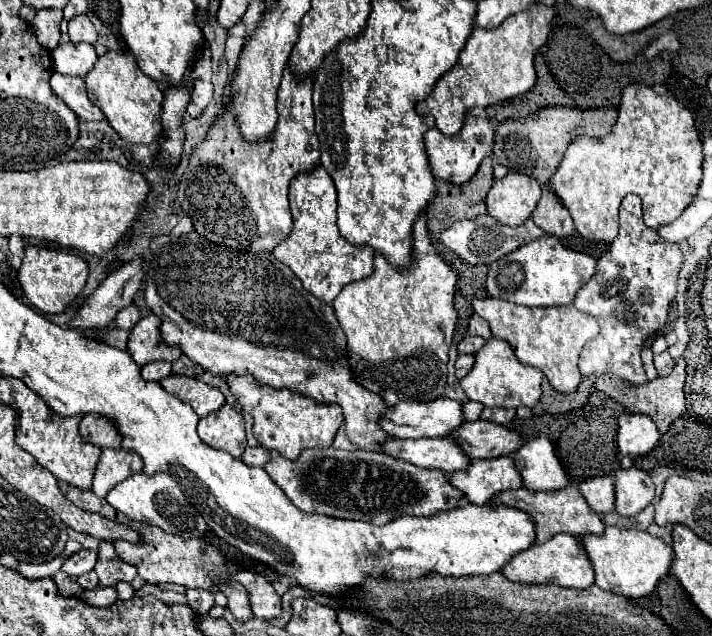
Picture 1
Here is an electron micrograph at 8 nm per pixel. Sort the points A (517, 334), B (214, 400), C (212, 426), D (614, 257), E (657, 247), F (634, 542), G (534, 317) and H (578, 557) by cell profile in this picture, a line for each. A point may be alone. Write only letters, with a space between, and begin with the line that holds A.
A G
B
C
D E
F
H

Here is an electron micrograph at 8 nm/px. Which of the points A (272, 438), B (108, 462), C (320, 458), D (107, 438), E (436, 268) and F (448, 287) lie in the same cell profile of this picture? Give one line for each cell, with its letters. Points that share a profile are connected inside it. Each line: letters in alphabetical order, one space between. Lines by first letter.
A
B
C
D
E F

